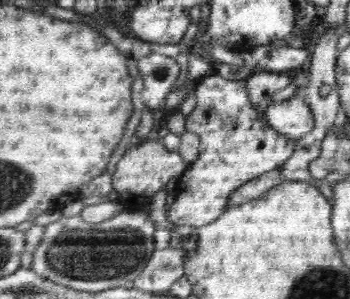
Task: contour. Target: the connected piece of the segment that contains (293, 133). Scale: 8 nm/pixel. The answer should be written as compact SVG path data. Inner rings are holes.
M298 95L271 101L264 111L264 118L270 128L294 140L308 134L314 124L310 106Z

